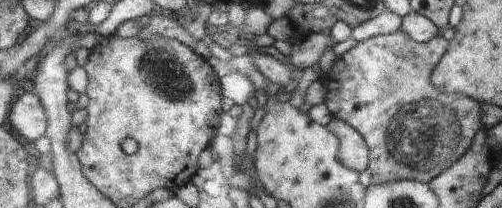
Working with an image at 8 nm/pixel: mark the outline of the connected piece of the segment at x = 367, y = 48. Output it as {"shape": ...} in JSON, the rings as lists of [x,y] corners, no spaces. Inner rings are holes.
{"shape":[[[401,29],[396,33],[371,37],[338,57],[331,69],[322,74],[320,80],[327,89],[326,103],[332,117],[349,123],[365,138],[369,146],[369,167],[374,183],[412,180],[432,182],[443,171],[454,167],[473,147],[478,133],[486,133],[486,103],[466,97],[464,94],[447,94],[434,87],[434,67],[449,51],[444,37],[430,39],[430,42],[416,43]],[[362,69],[362,83],[354,81]]]}

